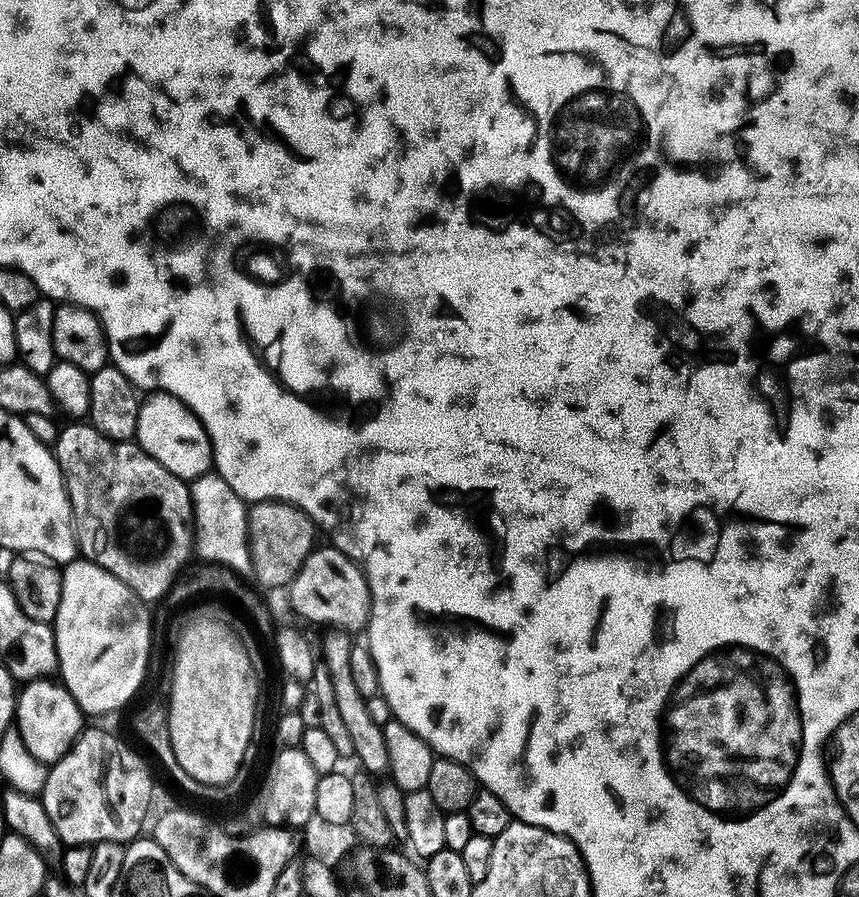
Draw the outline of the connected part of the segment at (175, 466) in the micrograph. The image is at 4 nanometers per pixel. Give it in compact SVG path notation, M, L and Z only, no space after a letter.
M153 391L143 397L134 440L147 456L157 460L166 471L185 482L206 475L214 464L208 431L182 401L168 392Z

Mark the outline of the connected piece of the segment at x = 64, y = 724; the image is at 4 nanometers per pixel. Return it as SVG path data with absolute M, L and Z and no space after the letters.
M41 678L25 683L19 689L14 727L22 734L26 750L30 750L38 762L51 766L72 749L72 743L86 727L86 716L63 683L52 678Z

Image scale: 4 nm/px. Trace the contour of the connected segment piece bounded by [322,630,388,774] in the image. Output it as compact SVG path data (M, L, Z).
M328 630L324 636L324 656L322 652L322 667L330 674L330 682L334 686L334 702L338 702L342 722L346 726L350 739L354 742L354 760L359 767L369 774L388 772L388 755L386 754L386 738L384 729L378 722L370 719L366 710L366 697L358 694L358 685L354 682L350 671L350 650L354 640L343 630Z

